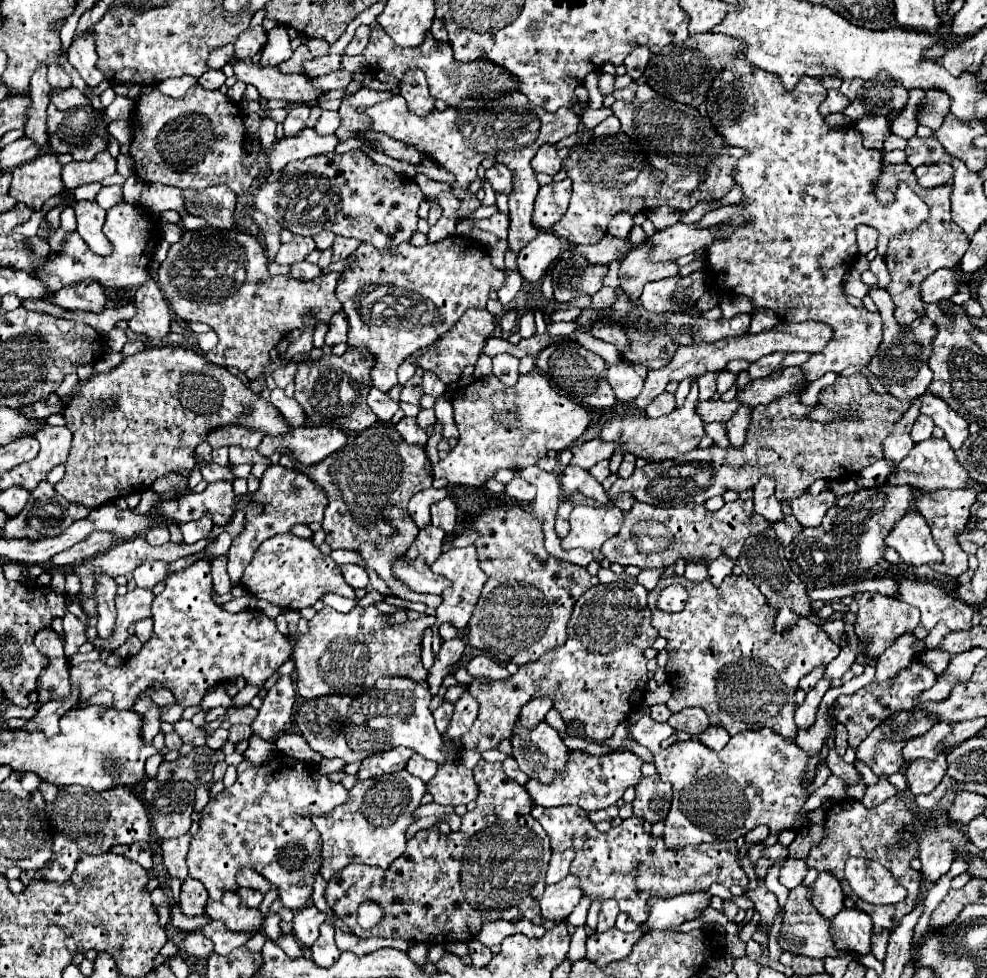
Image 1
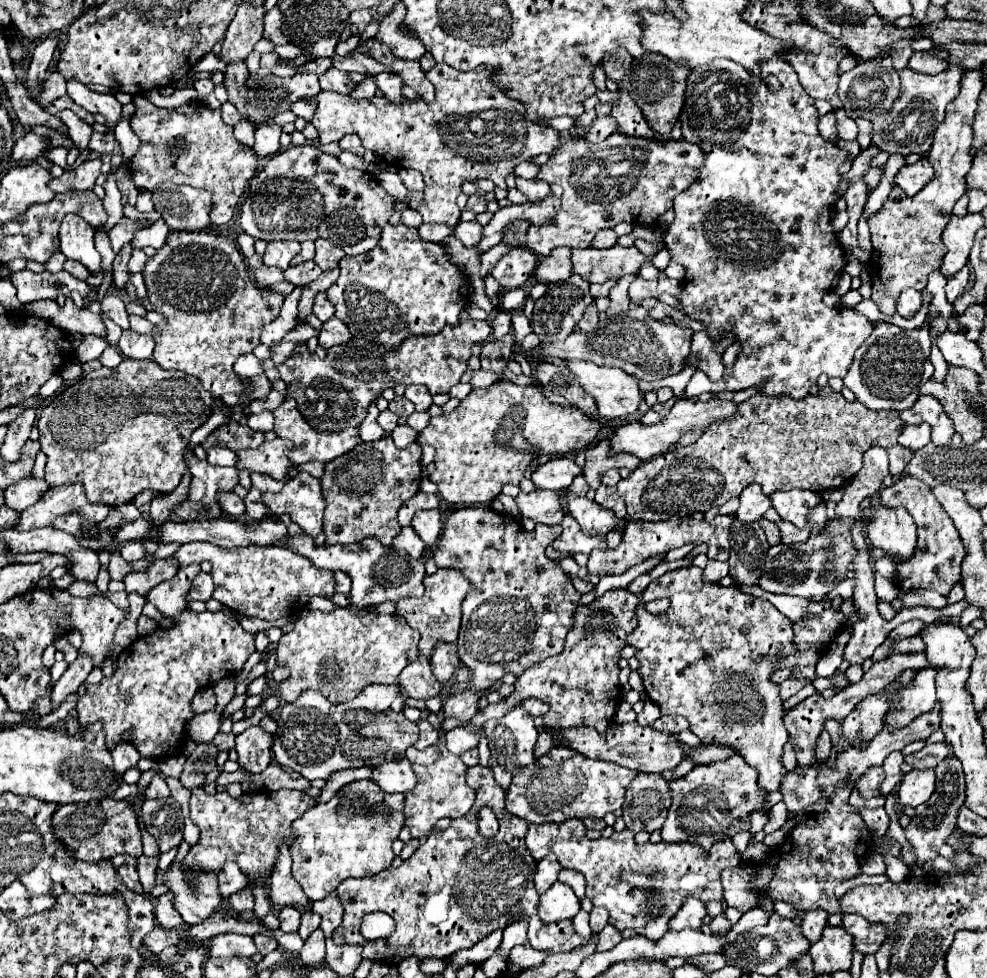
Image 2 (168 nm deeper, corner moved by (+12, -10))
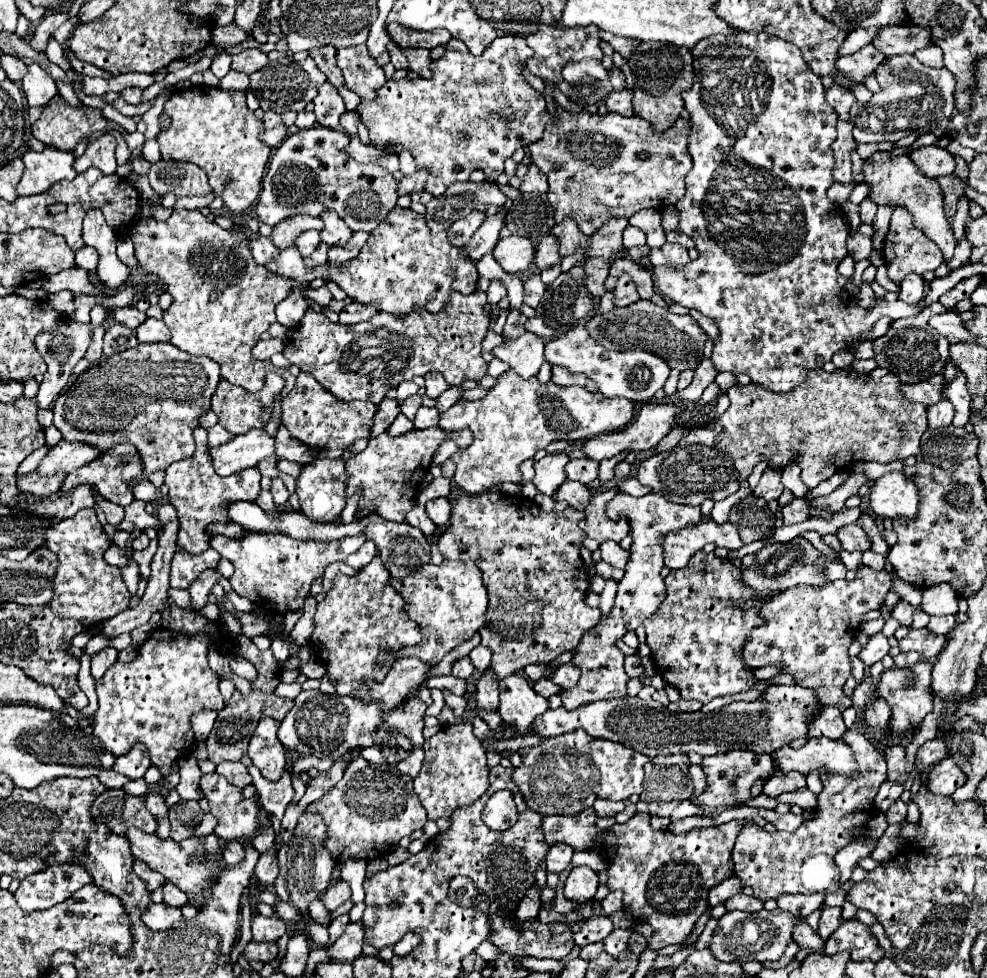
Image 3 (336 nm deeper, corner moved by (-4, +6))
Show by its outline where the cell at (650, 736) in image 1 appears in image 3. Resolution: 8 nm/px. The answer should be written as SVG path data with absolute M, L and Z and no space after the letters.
M732 750L720 756L706 756L702 768L708 776L708 786L702 796L694 798L692 804L702 806L708 816L716 816L728 808L742 806L750 800L750 788L758 778L768 778L772 774L772 758L768 754L754 754L748 750Z

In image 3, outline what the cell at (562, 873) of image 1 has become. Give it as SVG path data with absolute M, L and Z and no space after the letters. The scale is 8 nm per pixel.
M554 844L554 846L550 846L548 856L546 856L548 872L556 872L556 874L560 874L560 872L570 864L572 854L574 854L574 850L568 848L566 844Z

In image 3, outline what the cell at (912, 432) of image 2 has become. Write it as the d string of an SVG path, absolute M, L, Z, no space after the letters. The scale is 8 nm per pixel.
M940 400L940 404L928 406L928 428L950 426L954 418L954 406L950 400Z

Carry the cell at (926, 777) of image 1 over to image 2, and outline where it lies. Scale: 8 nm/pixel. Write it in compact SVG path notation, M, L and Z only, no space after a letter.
M934 770L908 772L898 786L898 804L902 808L906 808L906 806L916 808L918 804L926 802L934 792L934 780L936 780Z

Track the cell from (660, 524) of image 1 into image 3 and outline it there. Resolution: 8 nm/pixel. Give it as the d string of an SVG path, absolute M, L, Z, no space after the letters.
M612 540L600 544L600 554L602 554L602 560L604 560L604 562L608 562L608 564L614 566L614 568L622 568L622 570L624 570L624 564L628 562L628 558L630 558L630 552L622 550L622 548L620 548L616 542L612 542Z

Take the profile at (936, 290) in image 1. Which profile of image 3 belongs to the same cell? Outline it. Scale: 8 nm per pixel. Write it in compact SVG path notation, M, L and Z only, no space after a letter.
M908 274L902 280L898 300L906 302L906 304L918 304L922 294L924 294L924 278L920 274Z

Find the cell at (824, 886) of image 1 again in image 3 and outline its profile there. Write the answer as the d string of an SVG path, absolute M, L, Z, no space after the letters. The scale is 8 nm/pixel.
M822 908L822 916L820 916L820 924L818 924L818 934L822 940L828 940L828 936L840 926L842 918L840 918L840 908Z

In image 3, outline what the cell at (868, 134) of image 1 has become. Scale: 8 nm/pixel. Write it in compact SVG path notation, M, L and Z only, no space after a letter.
M832 84L832 86L826 90L826 100L828 100L828 104L834 108L834 112L838 114L838 120L848 120L848 118L850 118L848 112L850 112L852 104L856 102L854 94L848 92L848 90L844 90L844 88L840 88L838 84Z

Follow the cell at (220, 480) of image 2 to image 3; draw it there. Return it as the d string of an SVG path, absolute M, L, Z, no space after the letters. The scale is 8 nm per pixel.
M194 428L195 452L191 458L174 462L166 470L166 486L170 488L170 502L178 512L178 546L186 548L190 554L200 554L210 544L210 534L206 532L212 522L230 522L228 520L228 504L246 500L256 502L260 496L260 472L258 468L246 468L244 472L236 472L228 478L220 478L213 469L209 454L207 431L204 428Z

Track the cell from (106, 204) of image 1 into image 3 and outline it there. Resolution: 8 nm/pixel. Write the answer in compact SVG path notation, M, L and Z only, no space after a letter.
M96 306L92 310L92 322L90 324L77 323L72 319L64 320L60 324L56 324L56 328L50 328L48 332L40 332L40 336L36 336L36 350L40 352L40 356L44 358L44 362L48 366L44 380L40 384L38 396L36 396L38 408L52 408L54 400L62 394L62 390L68 384L68 378L72 374L74 364L84 358L84 352L91 342L92 328L100 326L102 322L104 322L104 310L102 310L102 306Z

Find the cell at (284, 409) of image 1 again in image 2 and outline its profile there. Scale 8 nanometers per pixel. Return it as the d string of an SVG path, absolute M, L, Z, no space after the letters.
M286 398L276 410L274 410L274 418L276 418L276 424L274 424L274 432L284 438L284 440L290 440L294 444L294 448L298 450L292 450L288 456L294 464L302 464L302 462L310 462L310 460L320 460L320 462L330 462L334 460L336 456L352 450L356 444L360 444L360 432L358 428L346 428L346 430L340 430L340 432L318 432L314 430L312 426L308 426L308 422L300 416L300 412L296 410L296 402L292 398Z

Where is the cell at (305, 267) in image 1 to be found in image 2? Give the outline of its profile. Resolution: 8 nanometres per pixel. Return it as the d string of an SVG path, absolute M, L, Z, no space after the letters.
M262 266L260 270L254 272L254 280L256 280L258 286L266 288L266 286L272 286L272 284L276 284L276 282L284 282L284 270Z

